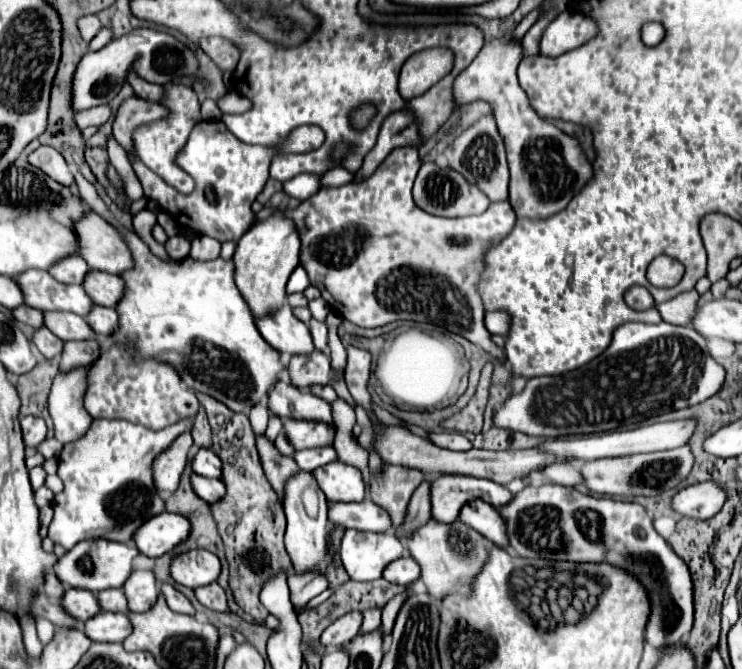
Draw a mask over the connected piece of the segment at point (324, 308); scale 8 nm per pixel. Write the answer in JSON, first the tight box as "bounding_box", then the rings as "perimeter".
{"bounding_box":[308,298,330,320],"perimeter":[[[316,298],[316,300],[312,300],[312,302],[308,304],[308,308],[310,308],[310,312],[312,312],[312,318],[316,318],[316,320],[324,320],[326,314],[330,312],[328,304],[324,302],[324,298]]]}

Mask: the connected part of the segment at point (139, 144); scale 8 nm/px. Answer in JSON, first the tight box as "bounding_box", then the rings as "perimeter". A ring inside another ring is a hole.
{"bounding_box":[134,84,200,194],"perimeter":[[[168,84],[166,88],[170,92],[170,104],[168,104],[168,108],[170,108],[170,120],[158,120],[154,124],[146,124],[146,126],[138,128],[134,132],[134,154],[152,172],[156,172],[166,182],[170,182],[176,190],[182,192],[182,194],[188,194],[195,187],[195,182],[182,168],[178,168],[176,156],[184,148],[192,126],[200,120],[200,102],[198,102],[198,98],[196,98],[196,94],[194,94],[192,88],[186,88],[186,86],[180,86],[180,84]]]}

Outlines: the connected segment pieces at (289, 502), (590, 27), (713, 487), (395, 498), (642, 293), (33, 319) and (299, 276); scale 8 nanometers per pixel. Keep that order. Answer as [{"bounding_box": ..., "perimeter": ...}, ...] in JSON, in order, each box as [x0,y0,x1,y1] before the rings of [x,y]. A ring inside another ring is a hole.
[{"bounding_box":[284,470,328,574],"perimeter":[[[298,470],[296,474],[292,474],[286,480],[284,486],[284,512],[286,512],[286,520],[288,520],[288,528],[286,528],[286,550],[290,554],[290,558],[294,558],[294,568],[298,574],[306,572],[306,568],[314,568],[314,564],[318,564],[318,560],[322,560],[322,544],[324,544],[324,534],[328,530],[328,516],[326,516],[326,498],[320,490],[314,490],[314,474],[306,472],[306,470]],[[304,492],[316,492],[318,496],[318,514],[316,516],[308,516],[306,508],[304,508]]]},{"bounding_box":[540,11,598,56],"perimeter":[[[566,11],[554,20],[555,23],[544,30],[540,42],[540,54],[544,56],[560,56],[572,48],[586,44],[598,34],[596,20],[579,12]]]},{"bounding_box":[670,482,726,520],"perimeter":[[[702,482],[682,488],[674,498],[670,508],[682,518],[708,520],[720,512],[726,500],[724,490],[716,482]]]},{"bounding_box":[370,464,422,530],"perimeter":[[[382,464],[370,474],[370,500],[390,514],[394,530],[398,530],[398,522],[406,520],[410,496],[422,480],[420,470],[392,464]]]},{"bounding_box":[626,286,654,310],"perimeter":[[[634,286],[626,292],[626,304],[634,310],[646,310],[650,306],[654,306],[654,300],[650,296],[650,292],[642,286]]]},{"bounding_box":[12,306,44,330],"perimeter":[[[30,306],[16,308],[12,314],[14,314],[14,318],[16,318],[18,322],[24,322],[24,324],[32,326],[34,330],[38,330],[38,328],[44,326],[44,314],[38,312],[38,310],[34,310],[34,308],[30,308]]]},{"bounding_box":[286,266,310,294],"perimeter":[[[298,266],[294,272],[292,272],[292,276],[290,276],[290,280],[288,280],[286,285],[286,294],[294,294],[294,292],[302,292],[302,290],[306,290],[310,286],[310,280],[308,280],[308,274],[306,274],[306,270],[302,268],[302,266]]]}]

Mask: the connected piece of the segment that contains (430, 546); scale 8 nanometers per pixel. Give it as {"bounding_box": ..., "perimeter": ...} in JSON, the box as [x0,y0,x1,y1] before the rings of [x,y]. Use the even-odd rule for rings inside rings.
{"bounding_box":[406,518,486,598],"perimeter":[[[430,518],[424,526],[414,530],[406,540],[406,548],[410,556],[420,564],[422,568],[422,582],[428,588],[428,594],[434,598],[442,598],[450,592],[466,592],[468,582],[482,568],[486,560],[486,538],[478,532],[474,532],[470,526],[466,526],[462,520],[456,520],[452,524],[442,524],[434,518]]]}

